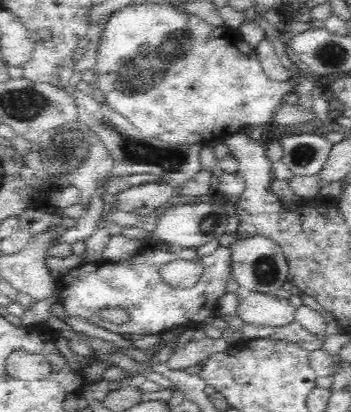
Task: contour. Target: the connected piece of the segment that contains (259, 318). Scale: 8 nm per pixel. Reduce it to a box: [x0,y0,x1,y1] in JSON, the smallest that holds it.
[238,293,296,327]

